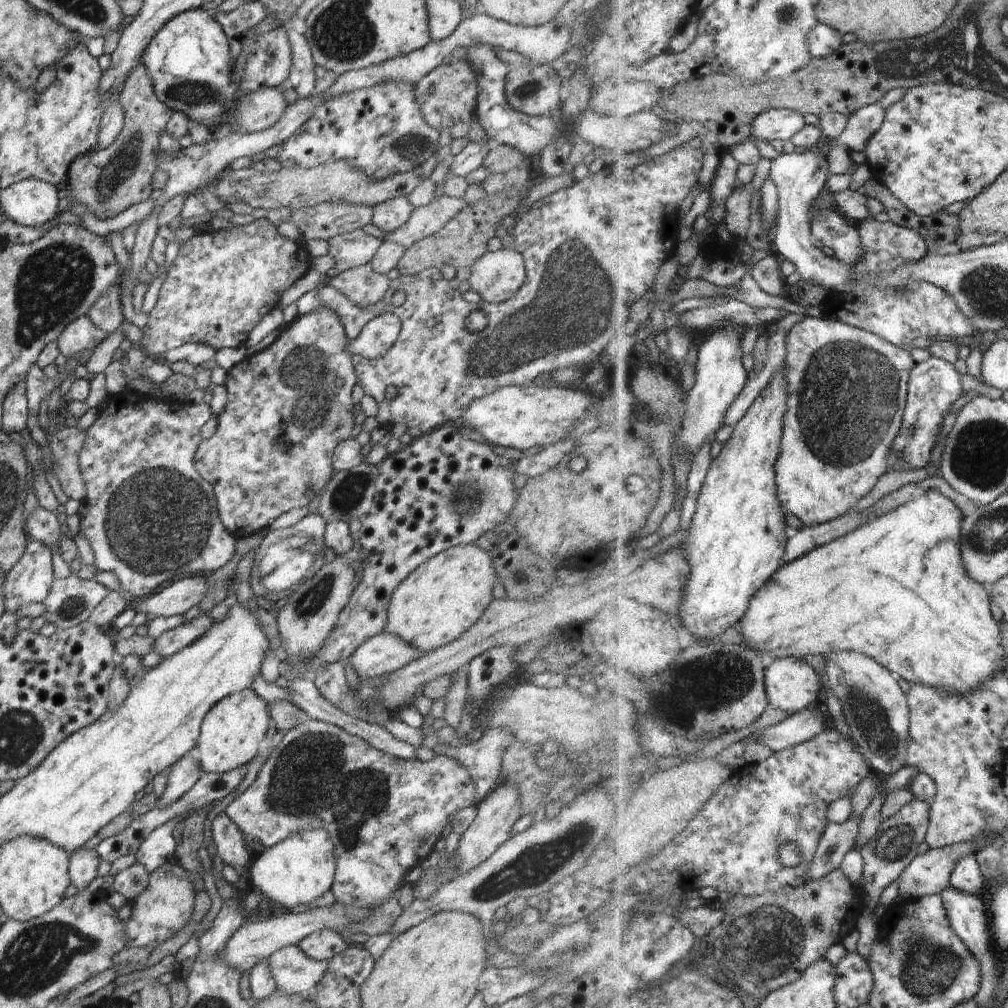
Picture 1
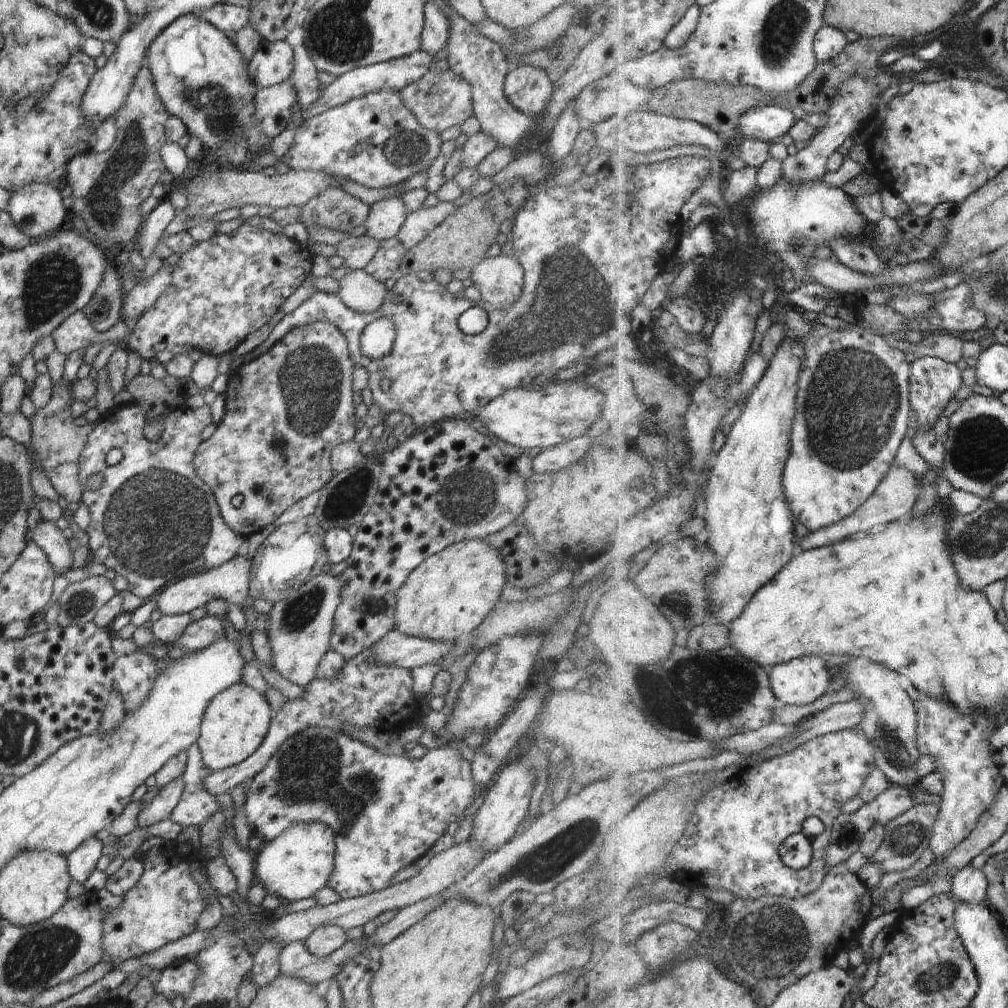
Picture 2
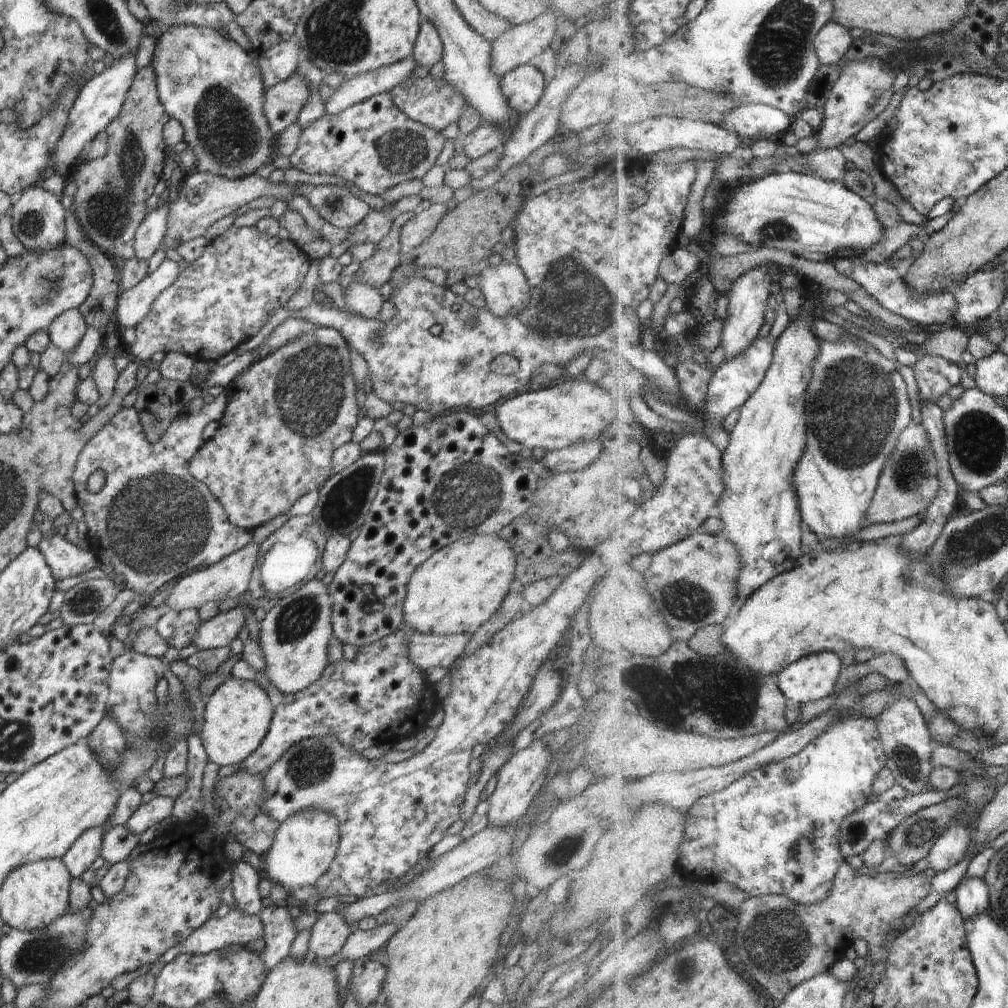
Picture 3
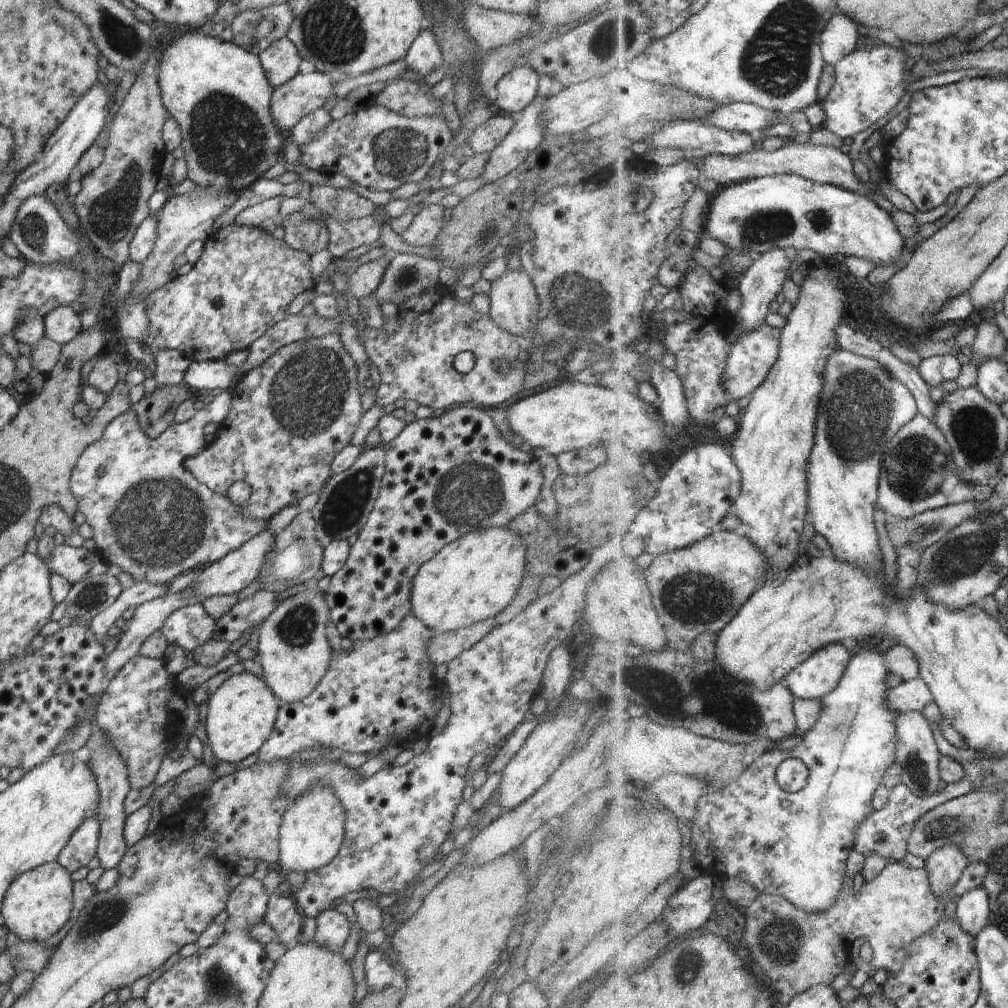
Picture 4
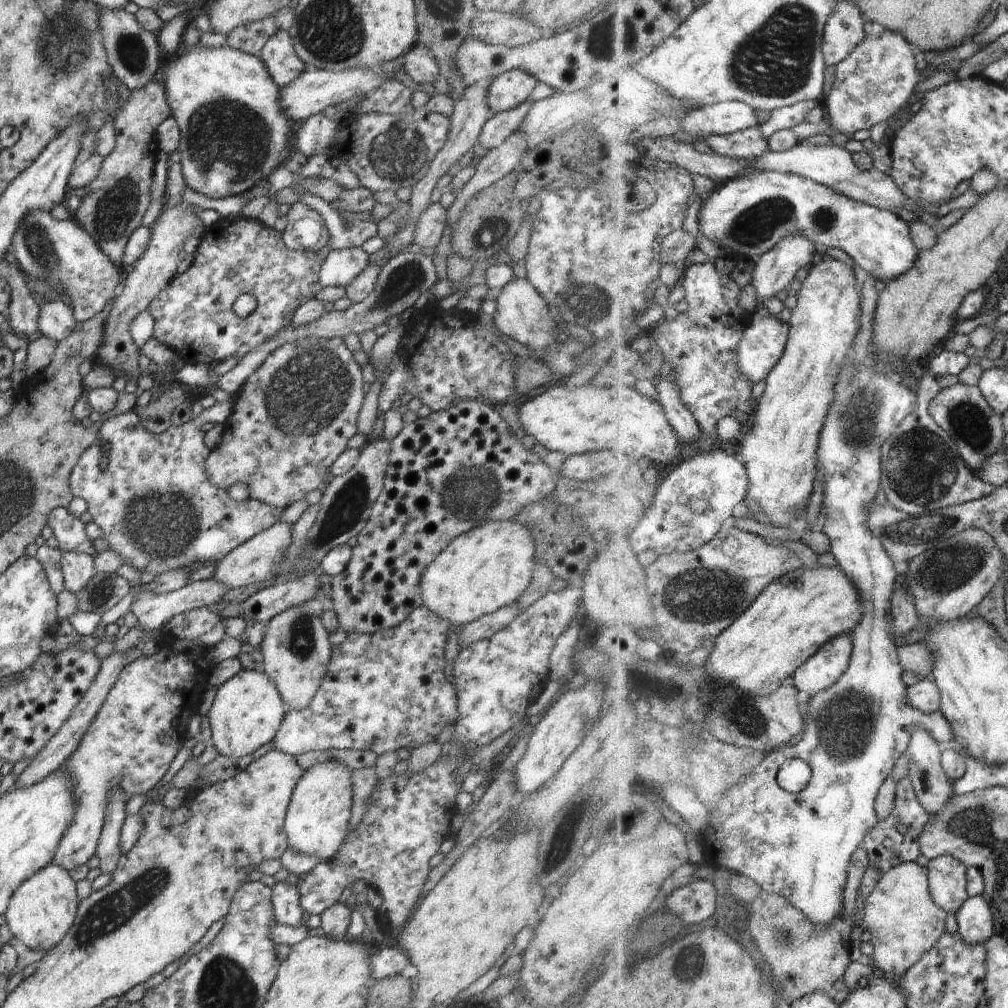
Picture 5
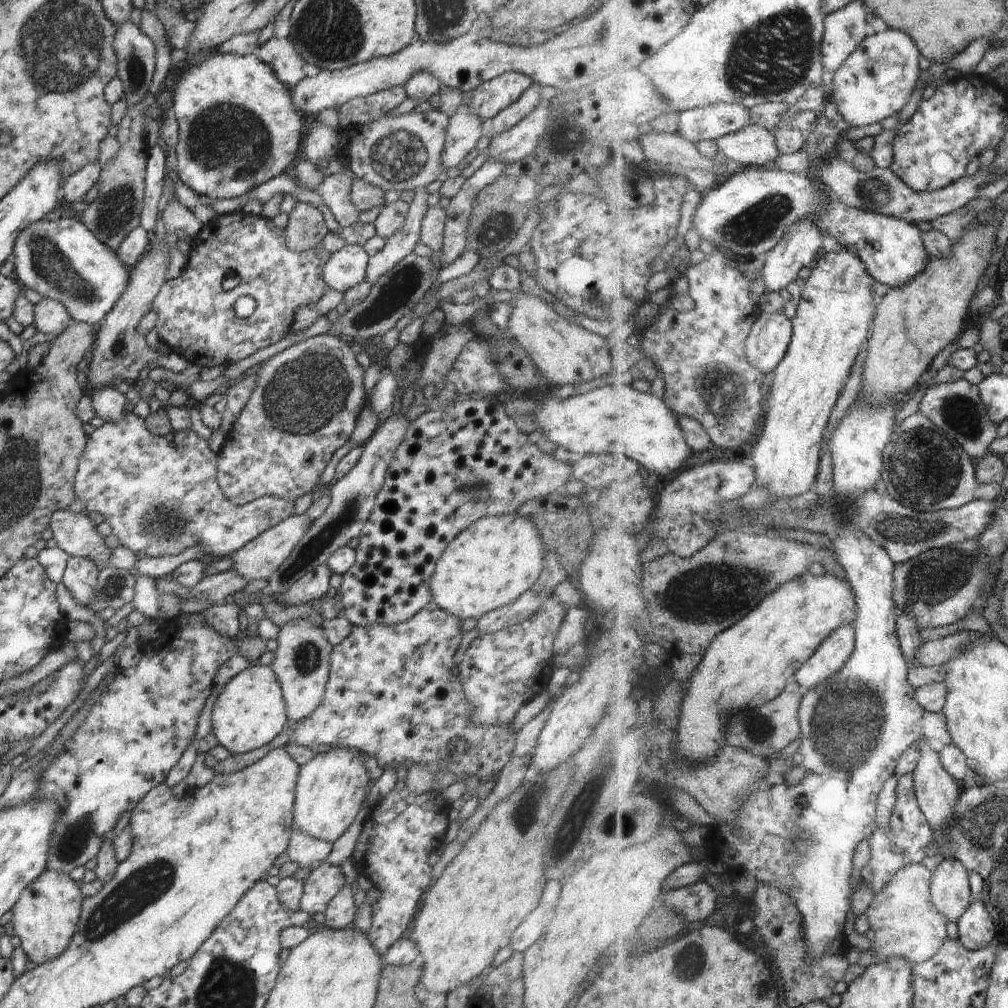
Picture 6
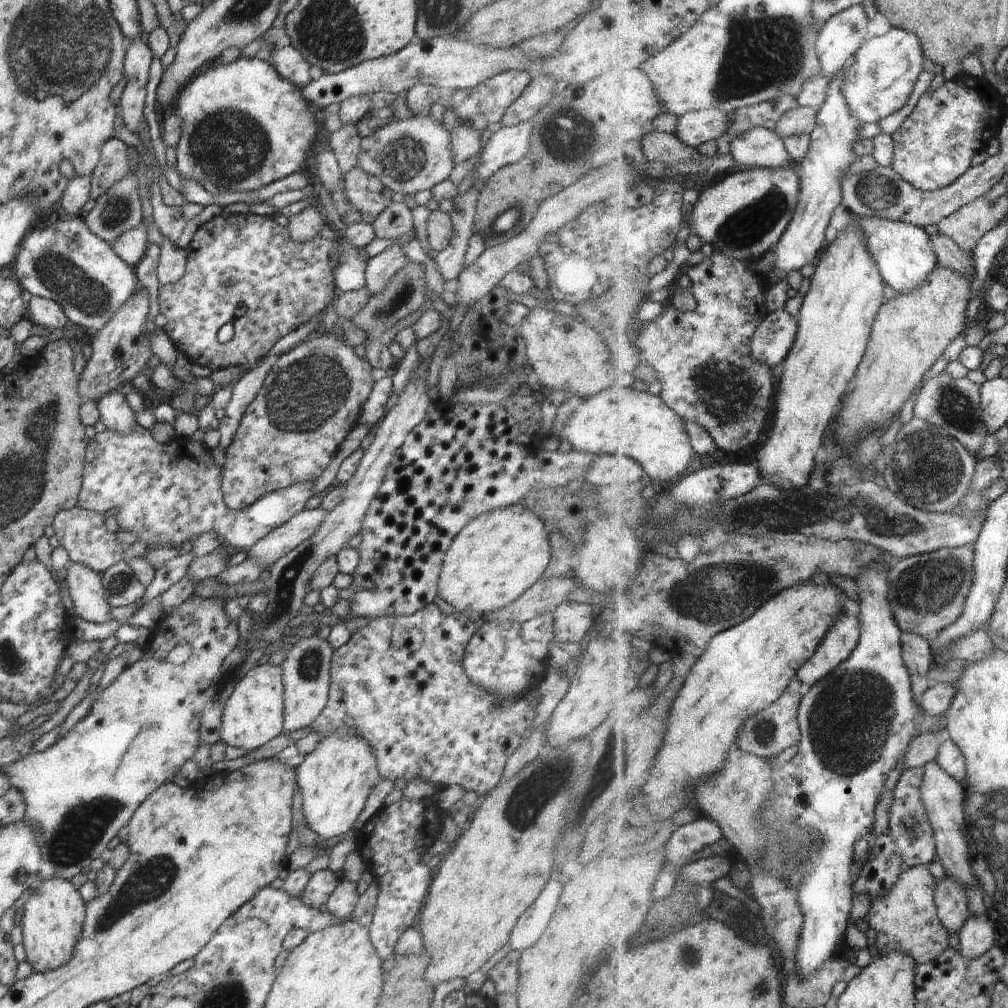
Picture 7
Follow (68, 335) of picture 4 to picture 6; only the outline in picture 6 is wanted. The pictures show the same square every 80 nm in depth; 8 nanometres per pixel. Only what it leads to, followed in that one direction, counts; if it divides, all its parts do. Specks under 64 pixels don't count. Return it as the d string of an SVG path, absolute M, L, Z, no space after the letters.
M42 299L34 305L34 326L44 334L62 334L72 322L67 308L58 301Z

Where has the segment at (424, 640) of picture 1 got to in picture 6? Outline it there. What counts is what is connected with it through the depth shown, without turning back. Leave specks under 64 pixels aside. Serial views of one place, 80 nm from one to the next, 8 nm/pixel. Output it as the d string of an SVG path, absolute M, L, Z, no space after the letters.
M518 512L481 518L457 534L440 555L430 581L432 601L462 621L466 618L479 619L532 589L544 568L544 557L543 538L529 518L521 517Z

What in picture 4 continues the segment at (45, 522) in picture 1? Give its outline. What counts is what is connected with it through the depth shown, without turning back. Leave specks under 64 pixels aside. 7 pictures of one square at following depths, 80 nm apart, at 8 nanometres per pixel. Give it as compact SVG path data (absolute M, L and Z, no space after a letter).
M66 544L54 546L50 558L46 560L50 570L63 576L71 585L85 578L94 564L94 553L85 547L72 547Z

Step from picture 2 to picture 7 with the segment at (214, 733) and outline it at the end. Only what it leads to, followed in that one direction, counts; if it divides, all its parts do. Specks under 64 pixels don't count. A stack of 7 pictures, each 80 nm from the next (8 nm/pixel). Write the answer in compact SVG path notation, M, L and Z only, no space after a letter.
M256 665L241 678L227 700L221 718L221 740L236 748L254 750L283 732L283 676L280 665Z

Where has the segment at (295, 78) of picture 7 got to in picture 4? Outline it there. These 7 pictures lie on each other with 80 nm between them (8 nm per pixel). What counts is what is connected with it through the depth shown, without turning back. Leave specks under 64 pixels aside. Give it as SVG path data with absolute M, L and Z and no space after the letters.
M283 36L275 40L258 56L268 82L275 88L294 78L300 66L301 56L292 41Z

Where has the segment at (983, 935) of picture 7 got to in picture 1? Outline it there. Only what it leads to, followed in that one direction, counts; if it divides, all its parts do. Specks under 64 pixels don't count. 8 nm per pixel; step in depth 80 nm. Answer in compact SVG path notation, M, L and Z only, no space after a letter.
M968 855L961 860L951 878L951 884L968 894L972 893L979 897L987 894L986 875L977 855Z

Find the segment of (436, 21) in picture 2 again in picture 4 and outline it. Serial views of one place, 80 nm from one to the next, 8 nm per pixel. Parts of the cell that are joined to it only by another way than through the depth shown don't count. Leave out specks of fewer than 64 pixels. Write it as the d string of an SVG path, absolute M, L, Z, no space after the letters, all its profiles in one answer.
M423 29L410 45L407 55L403 58L408 70L424 77L440 66L444 66L441 48L430 30Z

